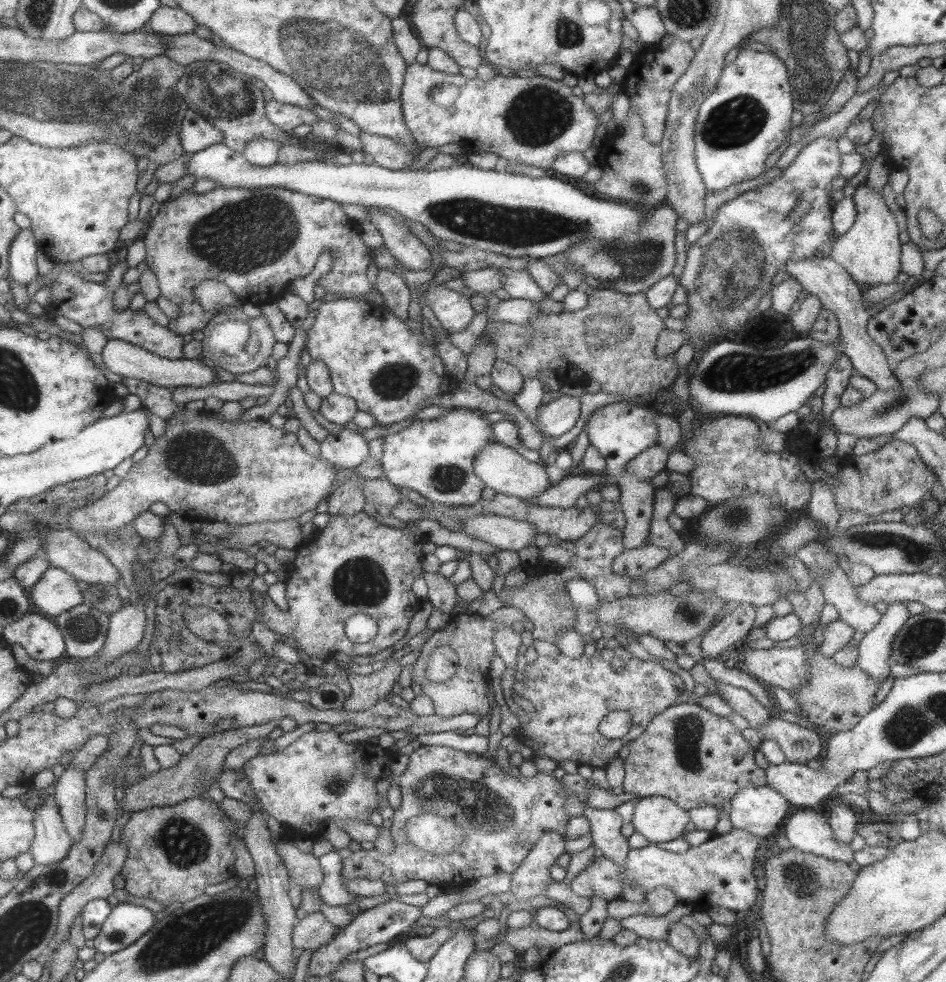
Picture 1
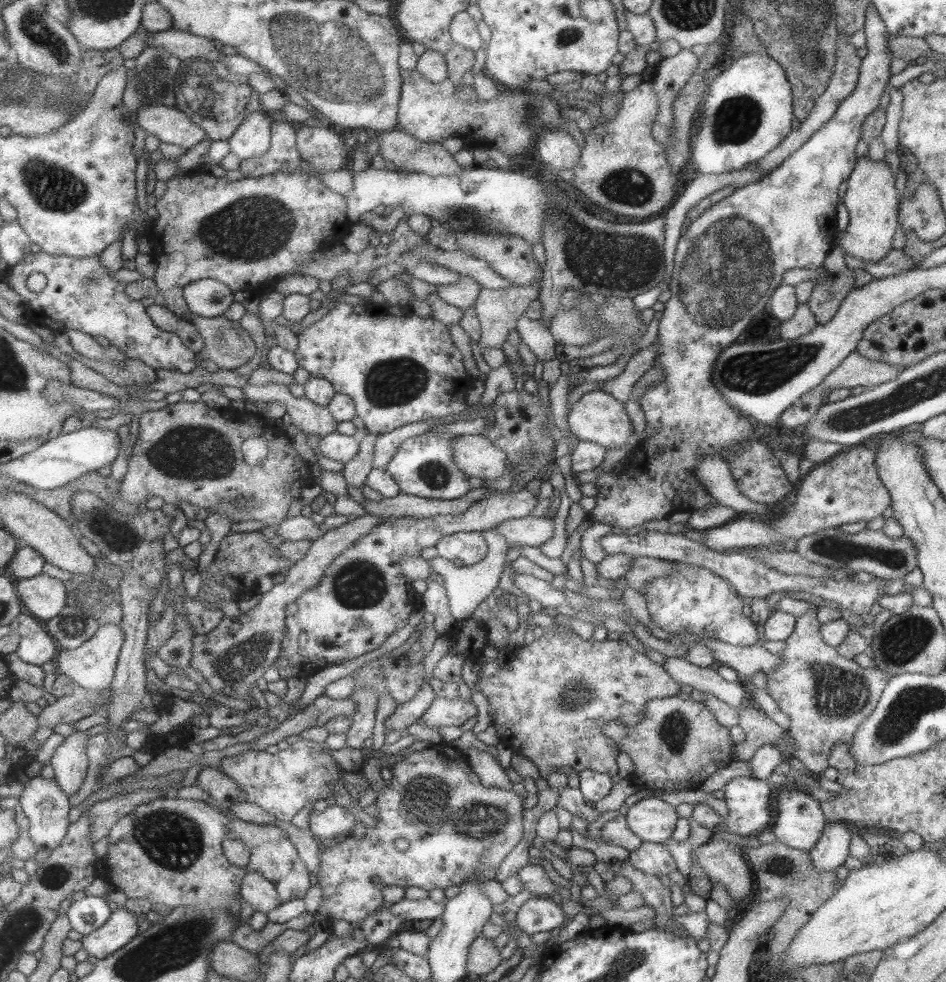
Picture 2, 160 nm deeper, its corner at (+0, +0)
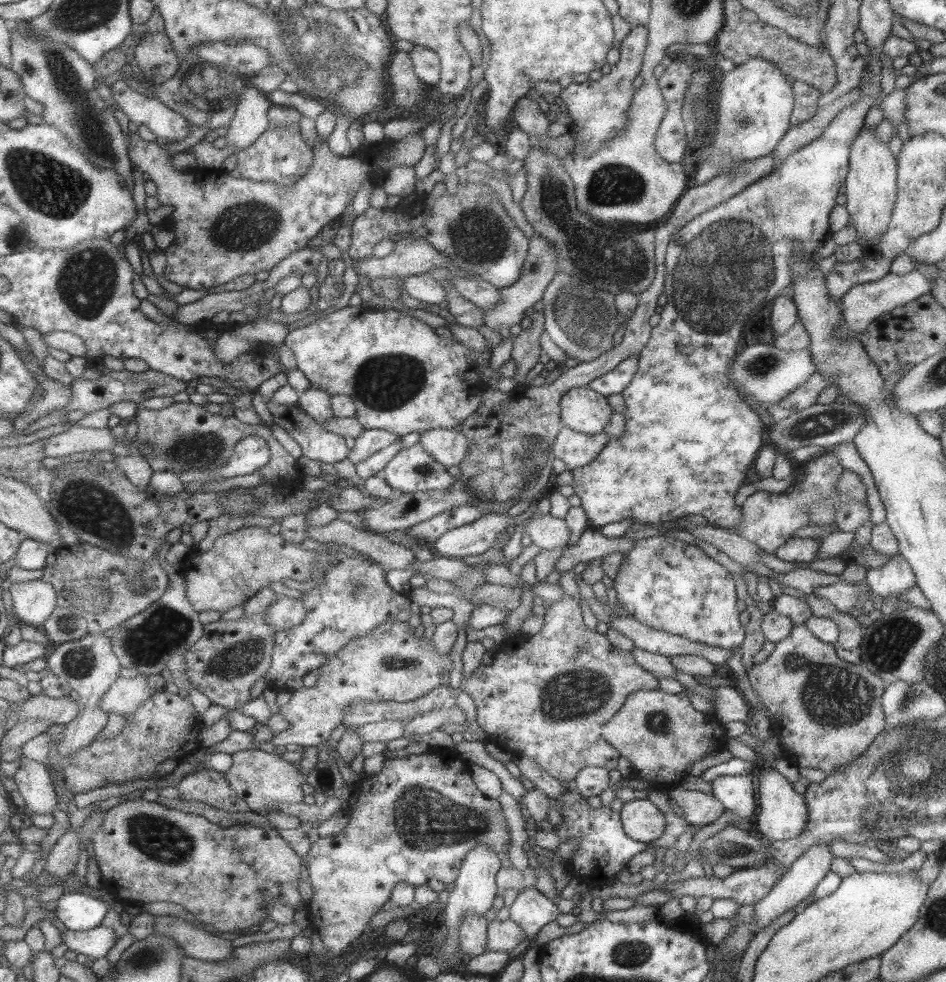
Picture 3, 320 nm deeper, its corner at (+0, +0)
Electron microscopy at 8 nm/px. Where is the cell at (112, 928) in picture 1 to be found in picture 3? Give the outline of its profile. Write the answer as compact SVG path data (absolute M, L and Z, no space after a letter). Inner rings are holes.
M101 925L84 931L60 930L60 937L61 944L65 944L67 950L92 959L105 957L115 942L113 931Z

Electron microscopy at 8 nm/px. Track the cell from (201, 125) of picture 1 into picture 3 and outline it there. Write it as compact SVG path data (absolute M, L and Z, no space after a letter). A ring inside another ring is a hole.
M123 79L113 82L113 84L108 87L113 102L115 102L116 106L123 112L123 114L128 116L128 120L134 122L138 126L141 124L147 126L157 141L169 142L170 140L173 140L173 143L175 143L186 136L189 122L183 118L182 114L165 106L165 103L162 103L153 96L145 97L145 95L133 91L127 84L125 84Z

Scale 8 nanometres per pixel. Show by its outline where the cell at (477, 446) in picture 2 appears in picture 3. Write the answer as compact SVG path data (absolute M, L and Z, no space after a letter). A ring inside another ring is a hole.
M453 429L422 431L417 439L422 449L443 466L459 464L466 455L465 435Z

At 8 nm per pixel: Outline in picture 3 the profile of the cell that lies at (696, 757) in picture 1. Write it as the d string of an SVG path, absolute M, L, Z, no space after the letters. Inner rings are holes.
M661 689L634 690L627 694L619 710L601 727L602 737L611 745L619 757L631 763L639 779L647 781L652 788L670 789L677 787L688 765L700 761L703 756L724 749L723 724L710 712L695 711L689 697L683 692L668 694Z

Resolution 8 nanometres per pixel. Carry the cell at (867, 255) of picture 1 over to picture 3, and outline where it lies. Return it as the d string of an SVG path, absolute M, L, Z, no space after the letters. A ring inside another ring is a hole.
M861 127L850 144L848 169L844 178L846 189L845 208L849 218L853 220L858 234L858 240L869 245L887 228L891 218L891 209L895 200L896 187L896 158L887 147L888 144L880 141L874 129Z

